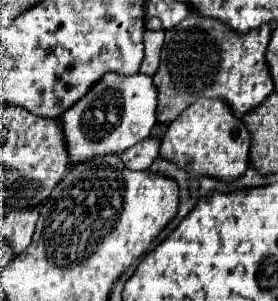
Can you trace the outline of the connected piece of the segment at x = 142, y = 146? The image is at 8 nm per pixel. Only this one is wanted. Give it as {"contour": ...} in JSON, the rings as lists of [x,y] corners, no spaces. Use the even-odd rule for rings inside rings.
{"contour":[[[147,137],[145,141],[139,141],[131,149],[127,149],[121,159],[129,169],[147,169],[157,157],[159,157],[161,141],[155,137]]]}

